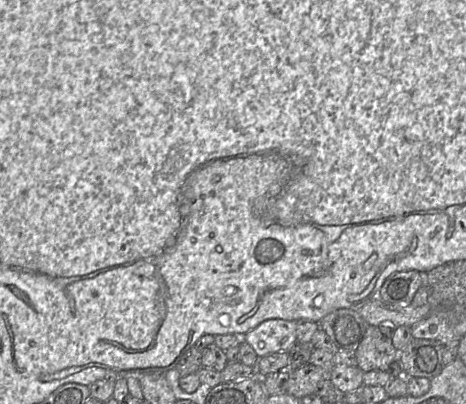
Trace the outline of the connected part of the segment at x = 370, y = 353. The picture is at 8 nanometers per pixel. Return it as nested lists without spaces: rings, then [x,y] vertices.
[[[368,326],[365,335],[355,351],[357,367],[363,372],[387,370],[387,367],[398,358],[399,352],[392,345],[390,338],[385,337],[377,326]]]

